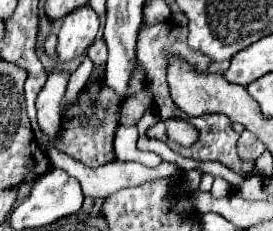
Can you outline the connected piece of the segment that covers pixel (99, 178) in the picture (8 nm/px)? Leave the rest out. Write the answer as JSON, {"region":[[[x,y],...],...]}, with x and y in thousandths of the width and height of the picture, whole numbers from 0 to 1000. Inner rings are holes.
{"region":[[[198,628],[183,636],[176,680],[183,680],[183,697],[205,732],[242,740],[256,766],[271,766],[293,792],[308,853],[396,853],[396,844],[410,844],[410,835],[425,835],[454,810],[498,810],[498,801],[520,801],[535,784],[571,784],[571,775],[593,775],[593,766],[615,766],[615,758],[645,749],[645,714],[630,714],[615,697],[593,697],[579,723],[535,723],[535,714],[498,706],[498,697],[418,697],[418,706],[374,714],[359,732],[337,732],[337,723],[315,723],[308,706],[293,706],[278,688],[264,688],[256,671],[212,654]]]}

